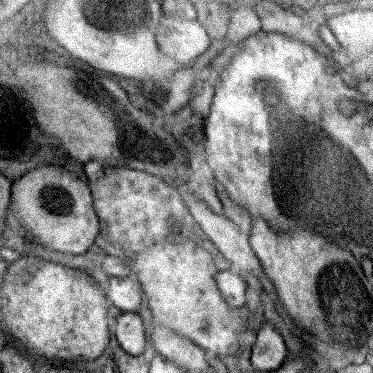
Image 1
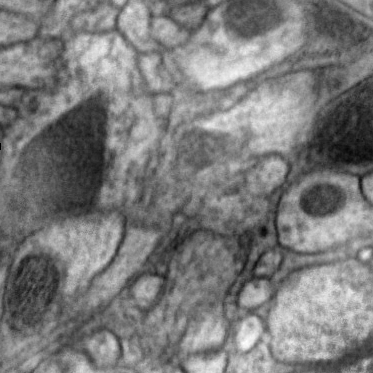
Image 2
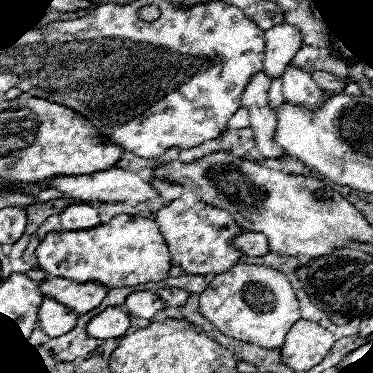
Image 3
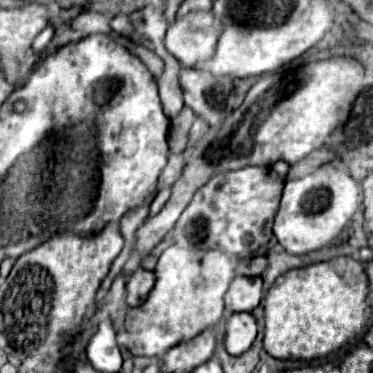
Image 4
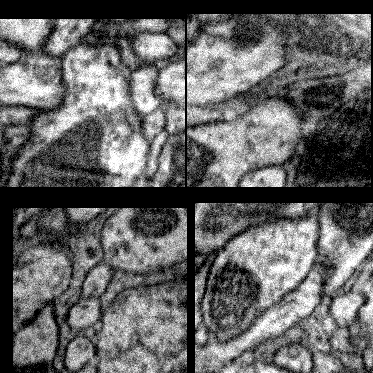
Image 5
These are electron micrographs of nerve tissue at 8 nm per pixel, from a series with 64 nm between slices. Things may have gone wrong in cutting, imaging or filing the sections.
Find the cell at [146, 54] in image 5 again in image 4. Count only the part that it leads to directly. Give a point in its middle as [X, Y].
[192, 38]

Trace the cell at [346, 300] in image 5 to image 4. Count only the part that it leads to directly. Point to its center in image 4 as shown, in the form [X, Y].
[137, 285]

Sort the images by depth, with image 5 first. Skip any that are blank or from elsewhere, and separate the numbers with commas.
5, 2, 3, 1, 4

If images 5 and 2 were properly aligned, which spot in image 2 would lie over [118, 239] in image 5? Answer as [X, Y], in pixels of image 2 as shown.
[292, 218]

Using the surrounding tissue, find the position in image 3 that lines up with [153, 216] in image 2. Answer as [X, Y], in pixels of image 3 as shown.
[143, 179]

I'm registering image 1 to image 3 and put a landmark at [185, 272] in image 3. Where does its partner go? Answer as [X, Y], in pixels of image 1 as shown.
[120, 241]

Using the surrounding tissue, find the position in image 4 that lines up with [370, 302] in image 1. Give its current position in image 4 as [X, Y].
[2, 302]

